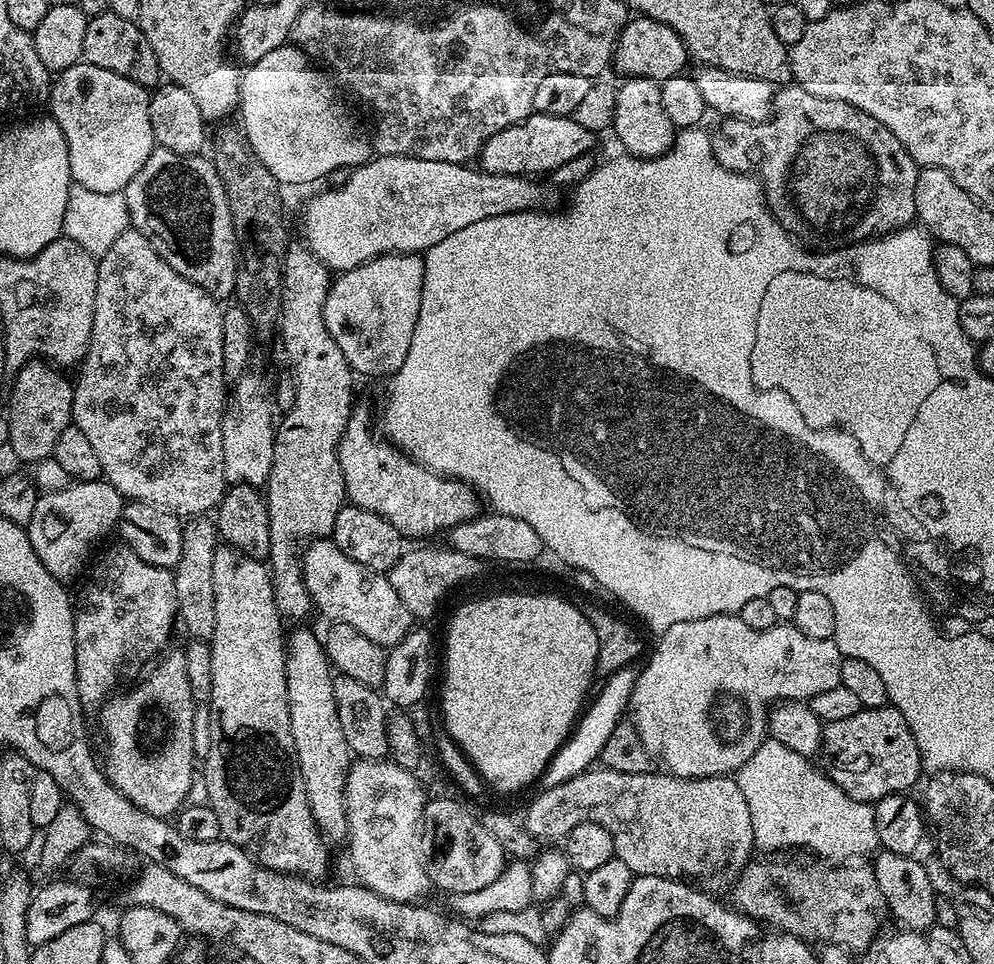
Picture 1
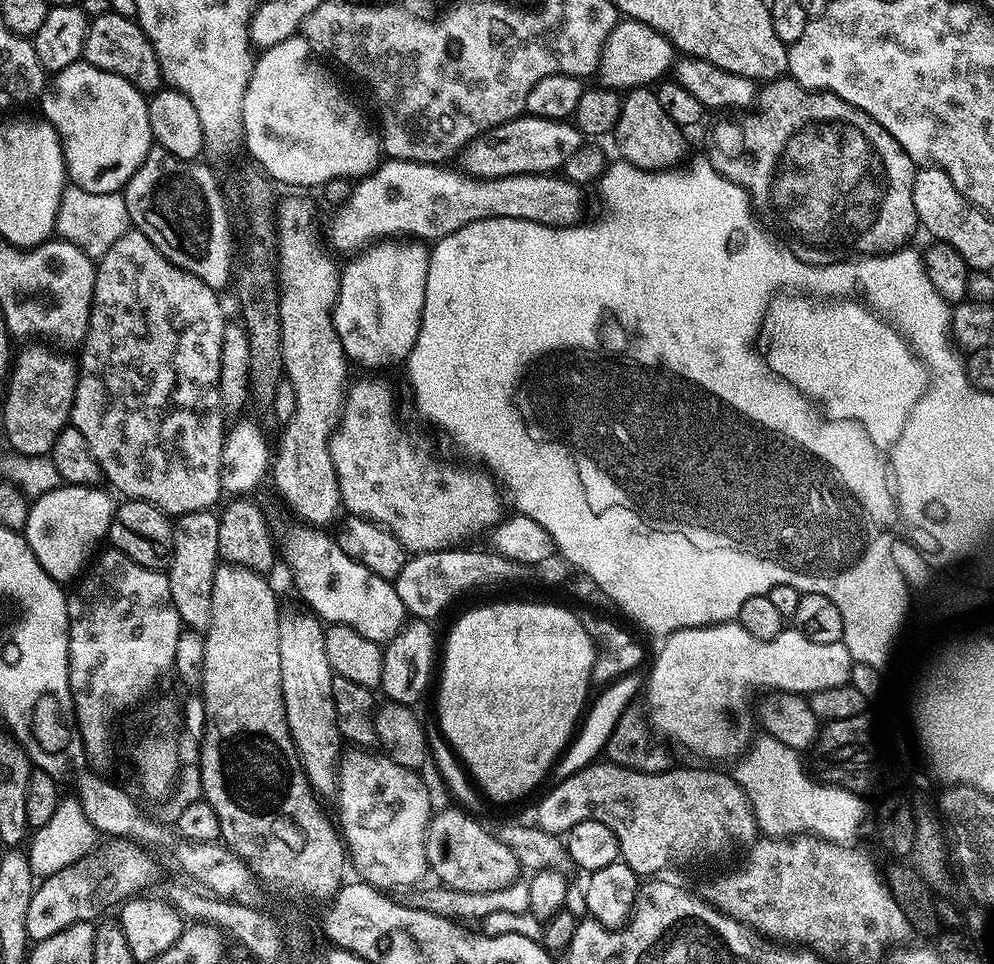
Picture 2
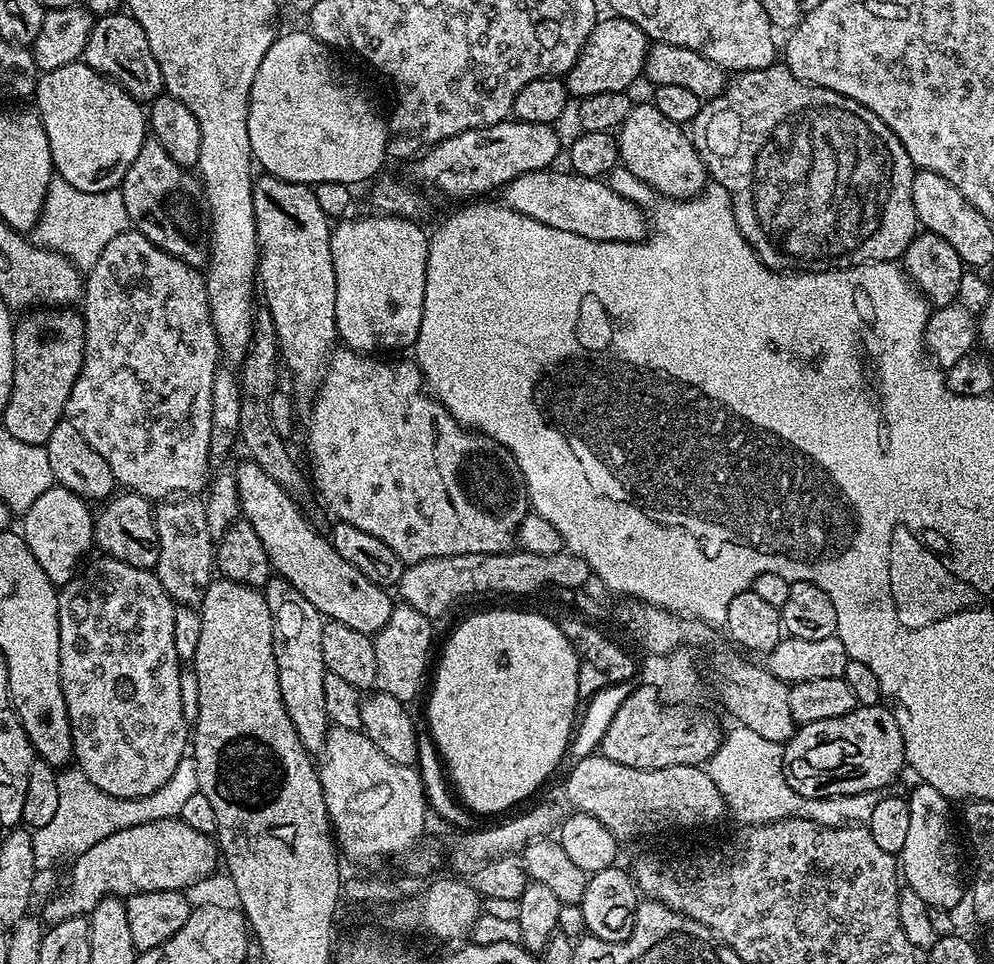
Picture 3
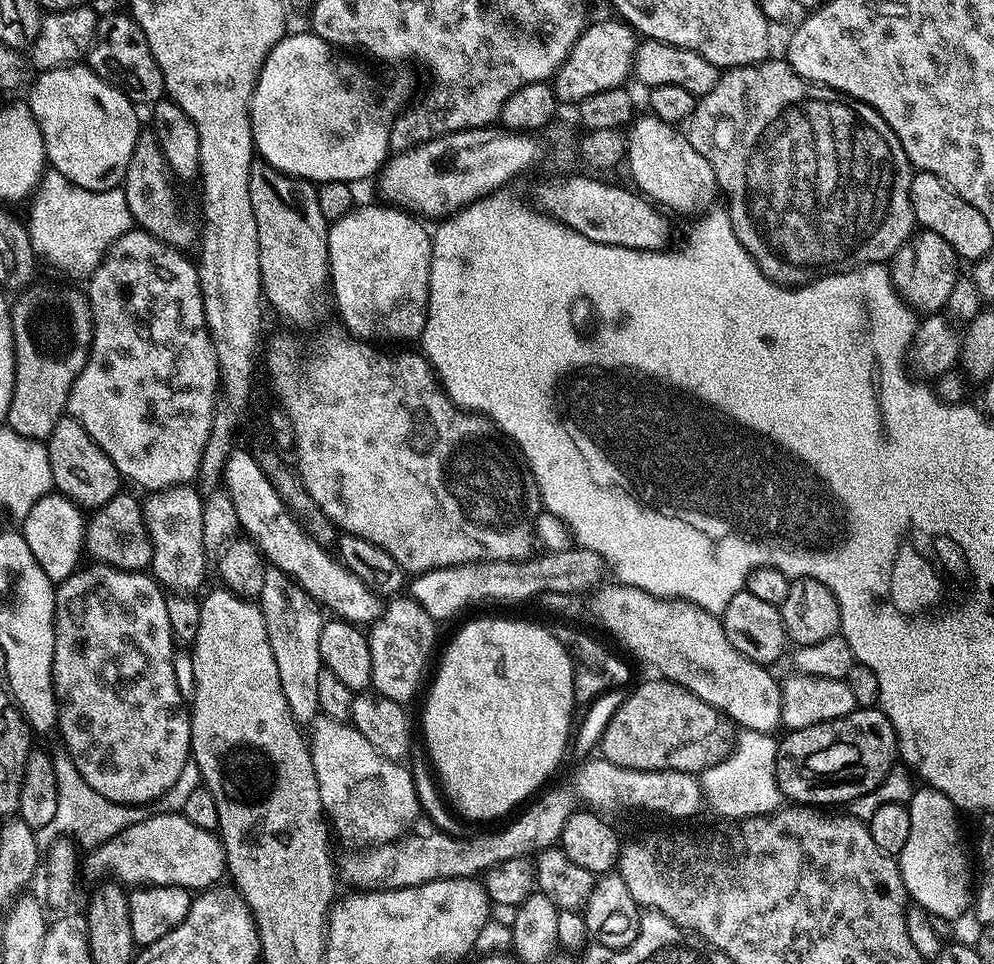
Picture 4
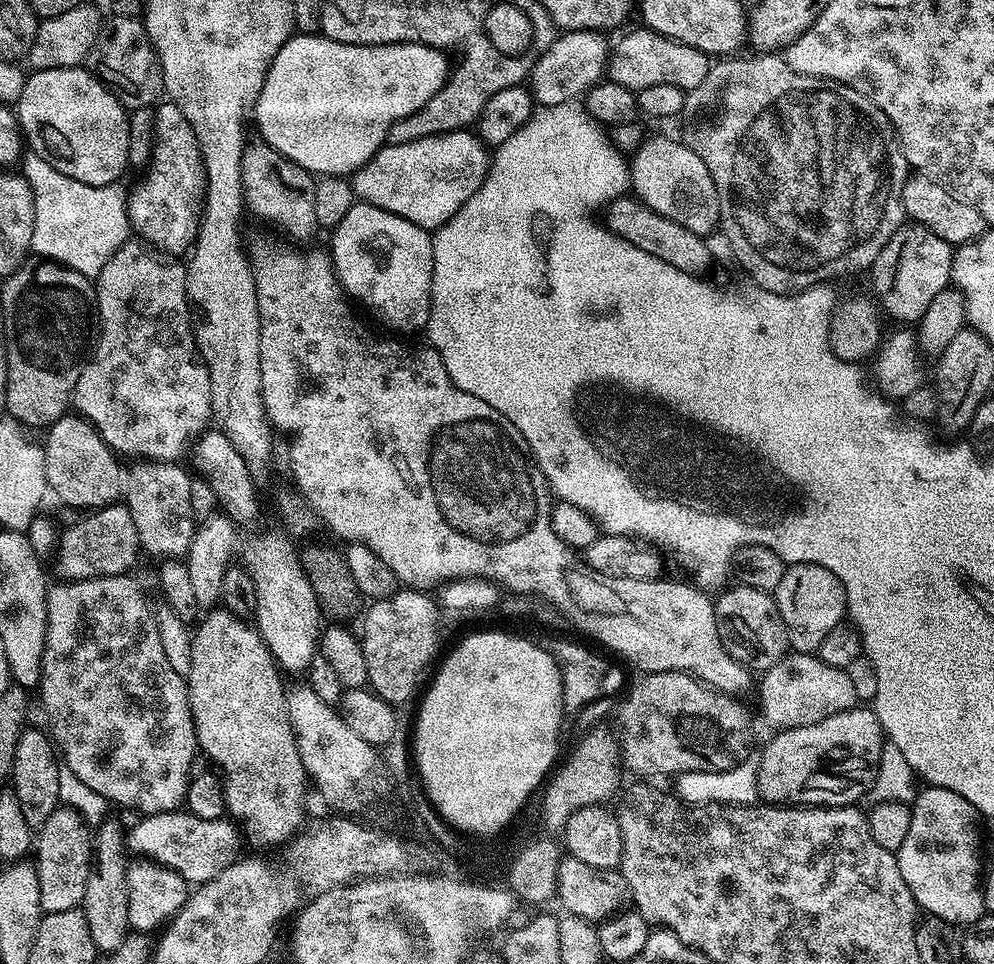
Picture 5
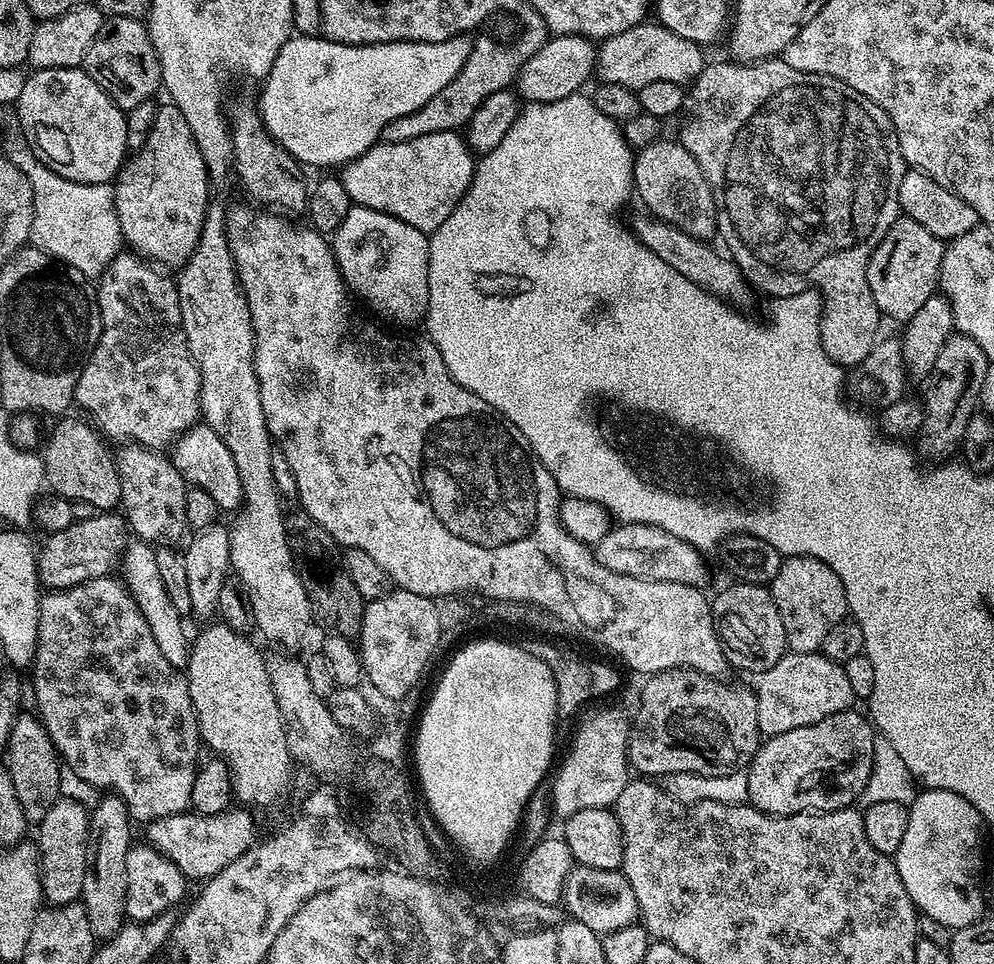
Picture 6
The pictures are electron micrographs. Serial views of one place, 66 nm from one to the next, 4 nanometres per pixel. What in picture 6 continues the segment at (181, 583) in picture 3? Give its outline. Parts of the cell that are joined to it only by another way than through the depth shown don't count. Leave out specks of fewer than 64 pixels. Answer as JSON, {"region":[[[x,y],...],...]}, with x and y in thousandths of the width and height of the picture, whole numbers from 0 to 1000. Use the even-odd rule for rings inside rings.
{"region":[[[132,459],[116,466],[115,476],[119,496],[123,500],[123,512],[121,513],[120,526],[123,534],[131,549],[134,557],[148,560],[154,566],[177,566],[184,558],[185,551],[191,548],[191,540],[188,535],[188,510],[190,503],[186,502],[183,492],[173,481],[168,472],[152,465],[145,465],[141,461]]]}

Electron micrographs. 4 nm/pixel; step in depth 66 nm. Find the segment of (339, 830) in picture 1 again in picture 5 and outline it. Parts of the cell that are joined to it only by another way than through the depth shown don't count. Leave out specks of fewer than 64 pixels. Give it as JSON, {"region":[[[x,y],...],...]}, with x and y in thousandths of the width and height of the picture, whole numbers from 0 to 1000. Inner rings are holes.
{"region":[[[270,560],[251,575],[247,588],[256,600],[257,651],[287,698],[305,698],[320,678],[324,628],[310,602],[307,586],[302,584],[299,570],[284,560]]]}

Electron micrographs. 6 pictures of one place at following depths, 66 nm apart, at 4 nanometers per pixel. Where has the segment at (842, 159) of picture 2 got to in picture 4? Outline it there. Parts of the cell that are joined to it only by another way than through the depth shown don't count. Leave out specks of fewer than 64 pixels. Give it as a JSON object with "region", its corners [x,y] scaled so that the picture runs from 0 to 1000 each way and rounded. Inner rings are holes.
{"region":[[[774,60],[763,66],[752,66],[741,71],[729,71],[724,76],[722,85],[718,85],[718,93],[703,101],[698,110],[698,118],[690,126],[690,140],[694,151],[714,168],[714,176],[718,176],[721,196],[729,207],[730,219],[742,251],[759,268],[759,272],[767,280],[772,290],[790,297],[804,297],[832,284],[845,284],[864,276],[885,274],[894,271],[905,256],[912,251],[920,240],[920,225],[915,210],[915,193],[920,175],[911,164],[911,156],[907,156],[907,147],[895,135],[895,131],[873,108],[860,104],[858,100],[850,100],[848,95],[822,88],[802,78],[794,68],[792,61]],[[897,212],[901,212],[901,237],[889,237],[889,227],[893,224]]]}

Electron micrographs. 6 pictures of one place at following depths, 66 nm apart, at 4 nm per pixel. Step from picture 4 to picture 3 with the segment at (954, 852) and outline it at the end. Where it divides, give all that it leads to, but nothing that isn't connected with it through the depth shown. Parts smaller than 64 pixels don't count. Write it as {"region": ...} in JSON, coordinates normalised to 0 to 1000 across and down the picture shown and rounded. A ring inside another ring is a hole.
{"region":[[[926,811],[918,823],[912,823],[911,829],[915,836],[915,865],[911,869],[911,878],[903,885],[904,895],[907,897],[907,909],[912,920],[920,922],[924,932],[928,932],[939,943],[962,942],[966,933],[971,933],[972,917],[966,914],[966,884],[962,881],[962,871],[958,868],[958,842],[956,832],[940,815]]]}

